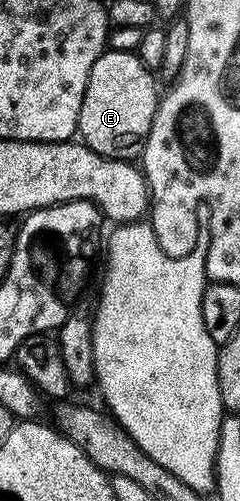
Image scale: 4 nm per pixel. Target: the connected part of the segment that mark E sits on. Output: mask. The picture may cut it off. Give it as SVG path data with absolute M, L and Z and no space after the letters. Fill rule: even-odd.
M110 49L92 63L84 103L80 107L77 136L82 144L108 159L133 162L141 158L142 147L160 100L159 82L155 74L138 58L137 52Z

